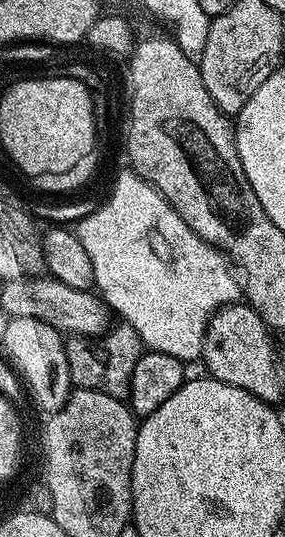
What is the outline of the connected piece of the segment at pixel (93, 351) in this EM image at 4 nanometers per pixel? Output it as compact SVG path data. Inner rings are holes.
M123 322L117 325L117 328L116 325L109 327L100 336L71 337L66 344L66 358L70 366L70 378L76 388L110 394L110 398L127 401L134 366L138 366L138 358L144 355L146 349L134 326Z

